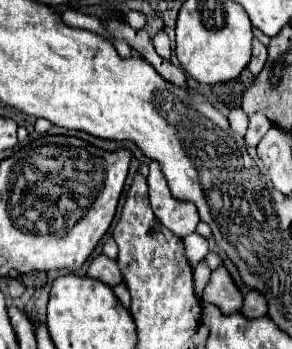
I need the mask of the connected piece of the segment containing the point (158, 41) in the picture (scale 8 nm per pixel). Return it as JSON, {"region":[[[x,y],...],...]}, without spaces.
{"region":[[[162,32],[162,34],[156,34],[154,38],[152,38],[152,44],[154,44],[154,48],[156,48],[156,52],[164,58],[164,60],[170,60],[170,40],[168,40],[168,36]]]}

